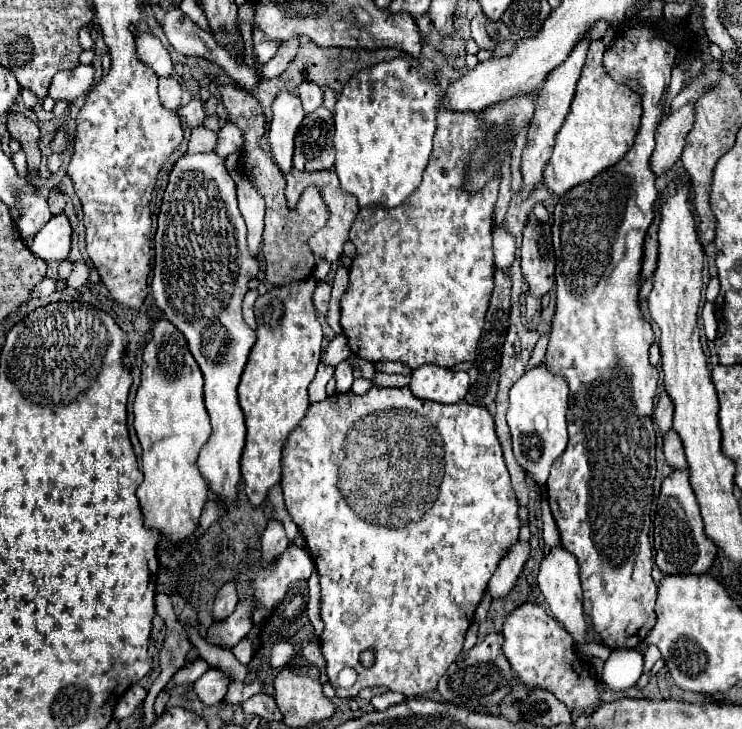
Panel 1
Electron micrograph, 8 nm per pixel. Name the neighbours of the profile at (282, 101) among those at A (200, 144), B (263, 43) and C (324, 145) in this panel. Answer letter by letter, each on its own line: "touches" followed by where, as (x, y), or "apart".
A: apart
B: apart
C: touches (294, 139)

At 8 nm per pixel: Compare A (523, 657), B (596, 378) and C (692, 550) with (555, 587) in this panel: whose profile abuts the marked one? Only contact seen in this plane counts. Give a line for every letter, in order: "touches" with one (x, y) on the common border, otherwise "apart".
A: touches (562, 626)
B: touches (579, 580)
C: apart

